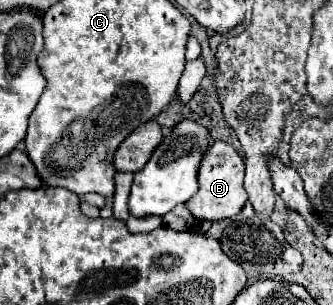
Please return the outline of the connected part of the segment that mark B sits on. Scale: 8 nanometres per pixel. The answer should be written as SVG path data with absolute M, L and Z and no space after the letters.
M213 142L203 154L203 162L199 164L199 170L197 170L199 192L191 198L191 202L185 202L187 210L197 220L219 222L225 218L233 218L235 214L241 212L241 208L247 202L243 176L245 176L245 164L243 164L243 158L237 154L237 150L227 142Z

